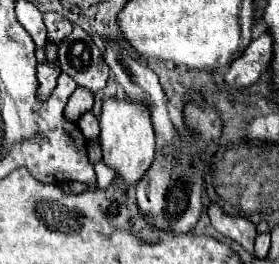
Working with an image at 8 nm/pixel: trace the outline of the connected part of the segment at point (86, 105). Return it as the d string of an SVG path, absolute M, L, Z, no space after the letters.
M78 86L78 88L72 92L72 96L68 98L66 116L76 122L84 112L92 110L92 104L94 104L94 94L92 94L88 88Z

